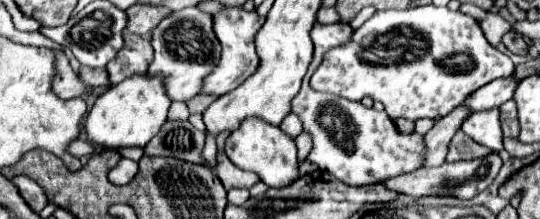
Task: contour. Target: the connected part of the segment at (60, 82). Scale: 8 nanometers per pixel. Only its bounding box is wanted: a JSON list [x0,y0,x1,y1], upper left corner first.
[53,51,107,99]

